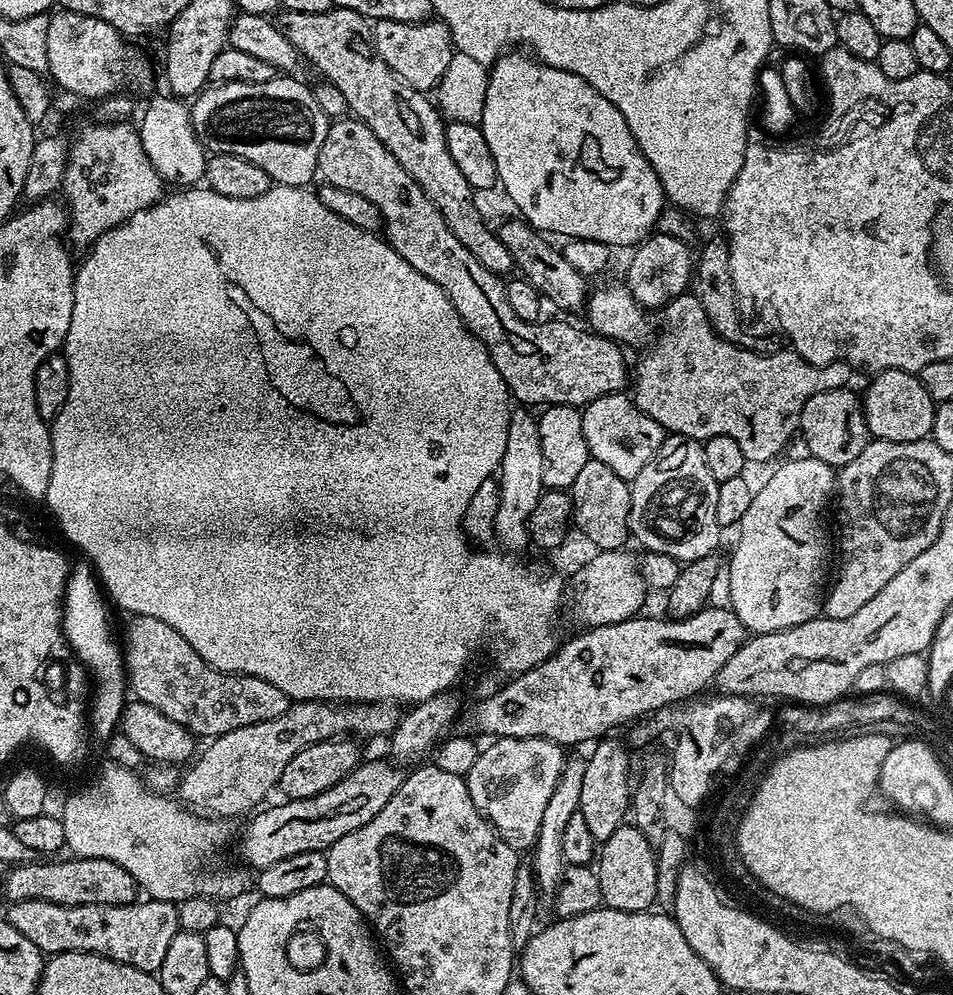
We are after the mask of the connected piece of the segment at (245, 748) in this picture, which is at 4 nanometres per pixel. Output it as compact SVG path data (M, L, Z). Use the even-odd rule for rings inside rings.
M326 700L289 703L286 714L278 718L254 722L254 726L242 726L239 730L230 730L230 734L215 737L209 743L212 745L191 761L192 769L179 777L179 799L199 816L233 818L243 812L251 813L267 801L264 799L268 791L279 785L282 770L286 770L286 762L294 754L323 740L387 737L396 729L398 712L395 710L392 704L334 704Z

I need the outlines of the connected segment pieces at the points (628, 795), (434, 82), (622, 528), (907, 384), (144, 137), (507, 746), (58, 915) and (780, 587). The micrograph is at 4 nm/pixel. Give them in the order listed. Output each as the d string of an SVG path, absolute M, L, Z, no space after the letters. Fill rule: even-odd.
M604 738L595 745L592 757L584 760L585 774L582 781L581 802L579 811L586 818L590 834L597 842L603 842L618 830L630 816L630 805L634 795L634 776L632 764L628 761L630 749L623 739Z
M429 18L423 24L407 24L393 20L378 20L372 24L372 41L386 66L398 74L410 86L420 92L431 93L446 74L446 66L450 66L450 58L454 51L452 35L442 20Z
M589 459L586 466L582 466L582 470L578 473L578 478L574 478L570 489L572 497L572 518L574 521L575 531L581 532L590 543L593 549L602 552L614 552L625 547L624 544L630 540L630 502L632 501L632 490L629 481L618 478L618 474L614 474L614 470L610 470L610 466L606 466L603 462Z
M891 368L871 377L868 389L862 392L864 417L869 437L886 442L918 442L931 437L936 404L926 394L919 375Z
M171 94L156 96L144 108L144 117L138 123L142 150L160 177L172 186L196 186L203 181L204 167L208 161L206 149L194 134L192 114L183 99Z
M502 736L489 744L492 745L481 751L466 773L468 793L474 806L488 819L496 833L517 853L524 854L535 845L539 836L546 804L563 772L565 749L543 738Z
M141 899L134 904L83 904L58 906L41 900L17 900L6 912L6 919L26 934L45 954L93 952L134 966L143 972L159 973L162 958L174 934L180 931L177 905L170 900Z
M807 454L779 464L775 465L777 468L772 477L755 489L750 510L742 514L738 525L740 537L736 540L736 549L727 561L730 582L726 590L730 594L731 609L752 634L786 630L816 619L822 612L822 593L826 588L824 567L828 564L828 528L824 525L824 507L837 491L837 469Z

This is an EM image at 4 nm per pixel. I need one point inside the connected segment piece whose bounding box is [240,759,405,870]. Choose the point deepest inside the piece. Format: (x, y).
(311, 824)

